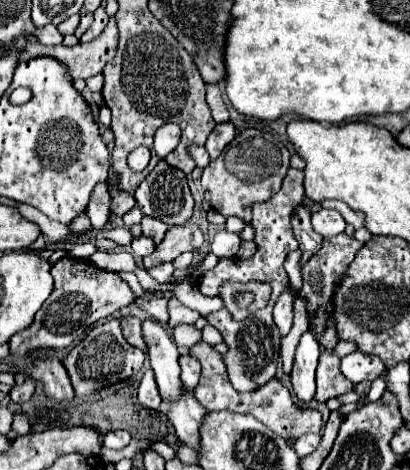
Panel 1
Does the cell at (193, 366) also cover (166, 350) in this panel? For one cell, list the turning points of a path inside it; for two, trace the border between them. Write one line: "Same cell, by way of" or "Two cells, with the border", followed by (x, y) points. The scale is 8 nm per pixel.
Two cells, with the border (180, 355), (179, 363), (181, 368), (181, 379), (183, 387), (185, 387), (185, 391)

